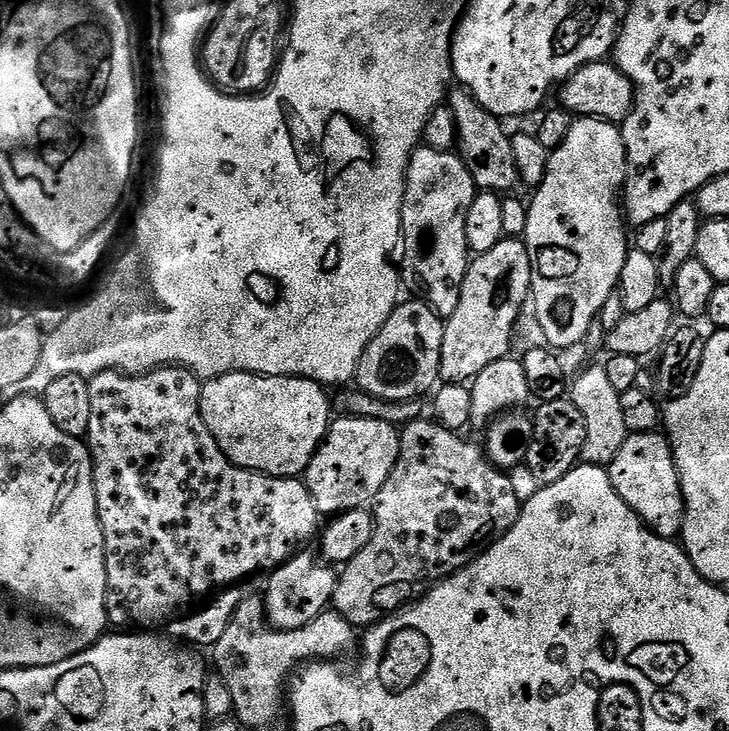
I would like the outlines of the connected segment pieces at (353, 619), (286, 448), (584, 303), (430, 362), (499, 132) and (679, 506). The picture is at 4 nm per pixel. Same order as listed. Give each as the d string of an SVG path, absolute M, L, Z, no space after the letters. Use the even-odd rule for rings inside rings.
M421 418L403 425L399 429L400 433L400 453L396 459L394 470L390 470L390 478L386 478L386 486L382 486L382 490L378 490L374 501L374 519L376 529L372 532L370 542L366 547L355 556L350 563L343 565L342 571L339 573L336 589L332 595L331 607L338 614L342 614L342 618L346 618L346 622L350 622L353 628L357 630L367 630L374 624L380 623L381 620L397 613L401 608L417 601L429 587L441 580L448 579L449 576L460 572L468 564L472 563L489 544L497 541L500 537L505 536L507 532L514 527L520 517L520 509L522 507L522 496L516 493L516 484L511 480L509 473L503 468L497 468L491 460L488 459L485 449L479 443L471 444L468 440L463 440L460 432L452 432L448 428L443 428L432 418Z
M231 372L203 381L200 409L210 434L214 434L214 442L218 442L230 463L267 476L300 478L307 473L334 419L333 401L328 401L324 392L327 392L325 385L304 380L301 376L260 376L257 372Z
M576 118L572 121L570 134L566 134L566 142L562 146L551 149L548 158L548 169L546 178L540 183L540 187L535 189L533 200L528 204L528 221L523 234L524 245L528 247L530 262L532 263L532 291L530 293L531 307L536 307L536 320L540 323L540 332L544 335L543 343L553 350L560 348L572 348L575 344L580 344L588 336L588 331L599 321L602 306L606 306L606 298L610 298L617 291L622 274L622 266L626 266L626 258L630 251L630 236L624 233L626 220L622 215L622 189L628 179L628 155L624 145L624 133L617 125L608 120L598 120L595 118Z
M412 298L409 304L397 304L390 318L386 318L386 326L378 330L374 342L370 342L366 354L362 354L354 377L355 387L374 399L385 401L426 397L440 380L443 337L444 320L430 305L419 298Z
M467 90L453 91L447 97L447 107L451 108L456 123L458 152L464 165L470 170L477 189L482 192L508 194L512 187L520 184L518 162L514 162L514 146L512 136L503 128L501 117L490 114L472 97Z
M659 431L629 434L607 469L610 482L614 490L618 490L622 502L634 510L636 517L648 529L669 538L681 535L684 527L684 495L680 471L676 469L676 459L667 435Z

